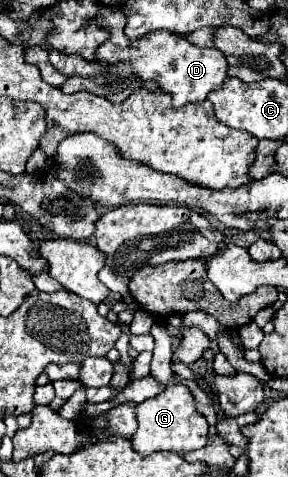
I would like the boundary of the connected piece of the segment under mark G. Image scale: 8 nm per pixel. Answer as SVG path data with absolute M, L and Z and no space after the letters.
M180 382L174 386L168 386L158 396L148 398L142 404L138 404L136 422L138 422L138 430L132 434L130 442L132 442L132 448L140 456L150 456L152 452L158 452L158 450L184 454L184 452L202 448L208 440L208 422L202 414L196 412L194 396Z

